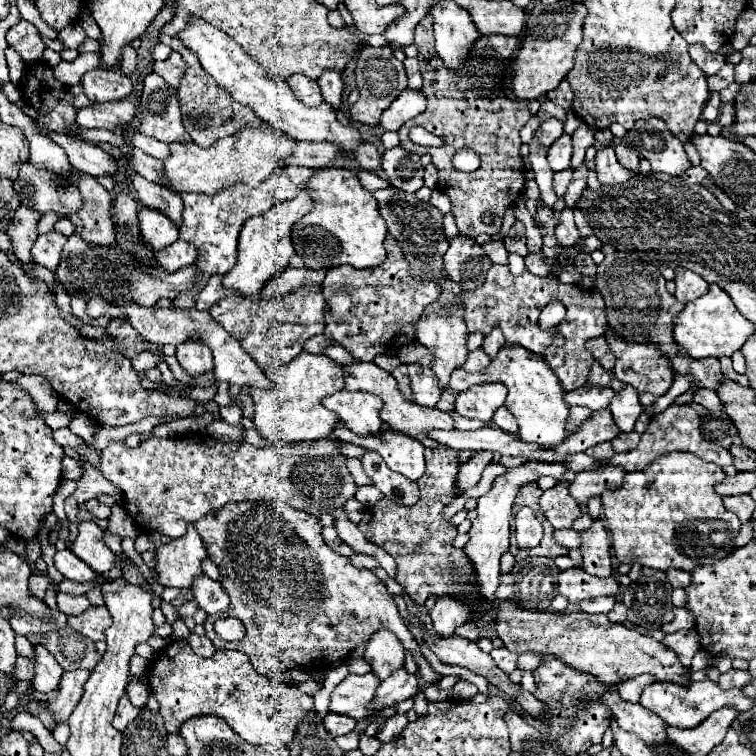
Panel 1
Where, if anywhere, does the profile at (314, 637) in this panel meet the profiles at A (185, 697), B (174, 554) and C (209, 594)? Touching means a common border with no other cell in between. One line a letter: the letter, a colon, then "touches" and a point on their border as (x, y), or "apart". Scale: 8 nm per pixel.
A: touches (247, 659)
B: touches (201, 539)
C: touches (228, 600)

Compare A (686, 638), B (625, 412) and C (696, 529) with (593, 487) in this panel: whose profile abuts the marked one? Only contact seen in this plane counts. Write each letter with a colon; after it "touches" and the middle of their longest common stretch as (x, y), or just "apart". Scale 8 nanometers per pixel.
A: apart
B: apart
C: touches (615, 489)

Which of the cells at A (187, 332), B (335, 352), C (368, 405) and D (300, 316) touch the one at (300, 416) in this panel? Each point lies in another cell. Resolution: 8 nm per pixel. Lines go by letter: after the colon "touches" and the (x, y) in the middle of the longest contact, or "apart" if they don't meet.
A: touches (263, 387)
B: touches (330, 358)
C: touches (326, 407)
D: touches (284, 363)

